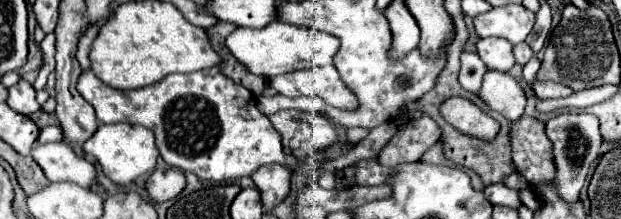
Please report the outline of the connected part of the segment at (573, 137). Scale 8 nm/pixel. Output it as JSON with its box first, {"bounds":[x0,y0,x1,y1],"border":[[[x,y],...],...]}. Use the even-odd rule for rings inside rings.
{"bounds":[546,113,602,201],"border":[[[560,113],[546,123],[546,135],[554,143],[554,161],[558,169],[556,187],[560,187],[560,195],[564,195],[564,199],[576,201],[586,181],[590,163],[600,157],[602,135],[598,131],[598,119],[588,113]]]}

